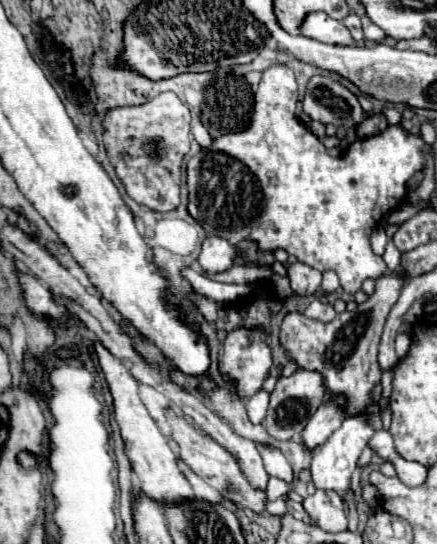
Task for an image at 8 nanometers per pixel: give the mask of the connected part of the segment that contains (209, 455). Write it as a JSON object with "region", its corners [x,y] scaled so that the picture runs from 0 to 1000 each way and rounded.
{"region":[[[378,750],[378,768],[382,768],[387,783],[391,783],[391,801],[396,801],[396,809],[400,809],[405,820],[410,820],[410,842],[414,842],[451,875],[460,875],[478,893],[487,893],[492,901],[501,901],[501,904],[510,908],[510,915],[529,919],[533,926],[551,930],[556,938],[574,938],[574,941],[588,941],[588,945],[606,941],[606,926],[611,926],[606,904],[579,897],[579,893],[565,886],[565,879],[561,879],[561,871],[556,871],[556,864],[551,864],[542,842],[538,842],[524,827],[515,827],[506,816],[497,816],[478,798],[455,794],[423,765],[405,765],[405,761],[396,757],[396,750]]]}

